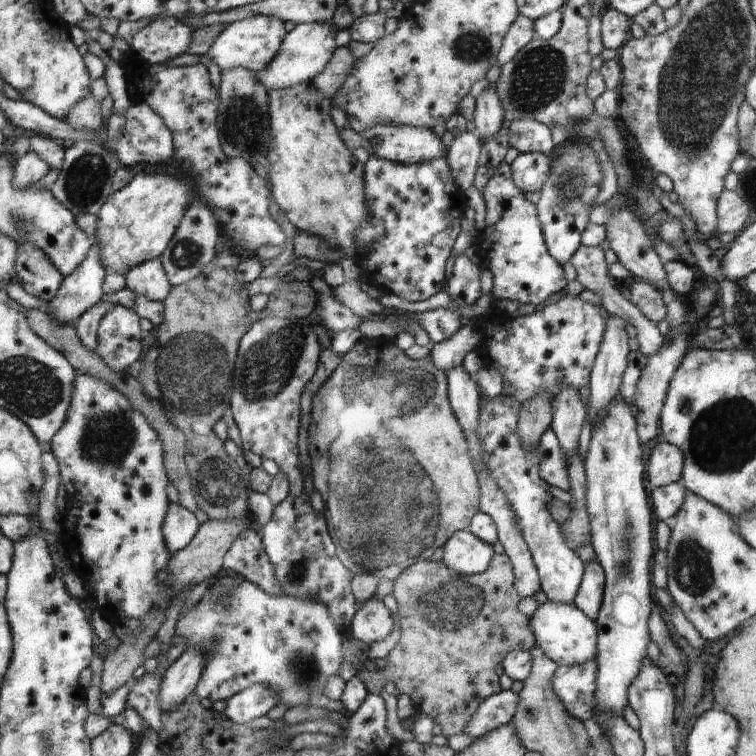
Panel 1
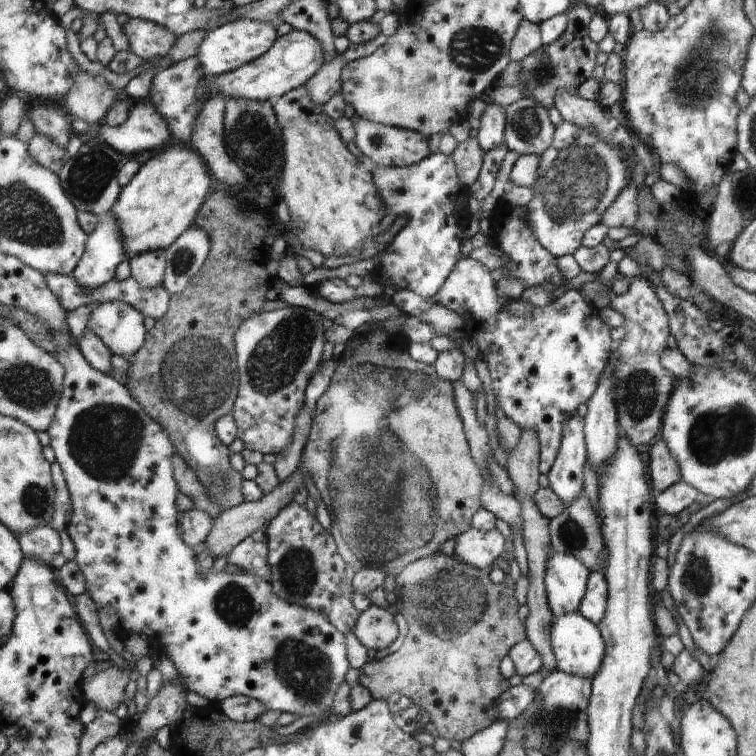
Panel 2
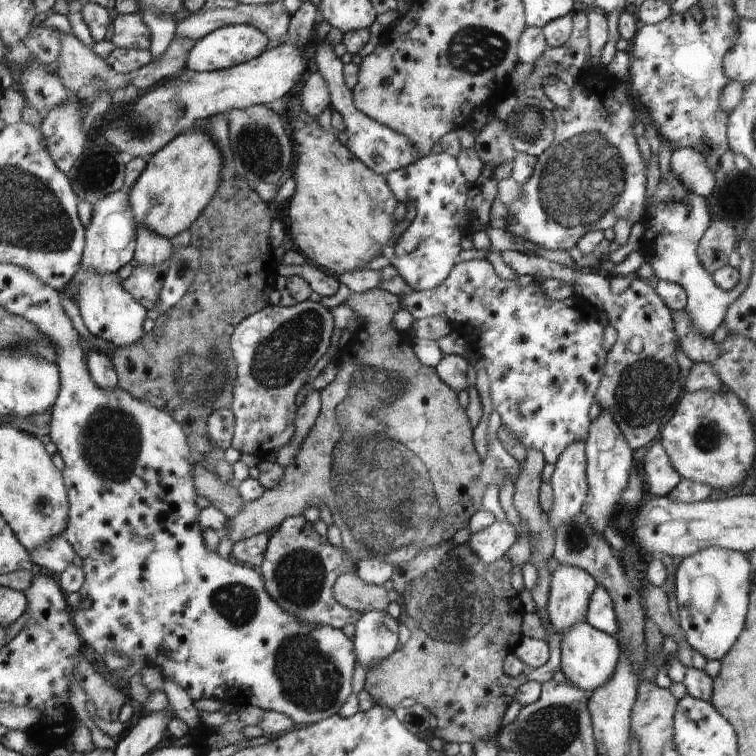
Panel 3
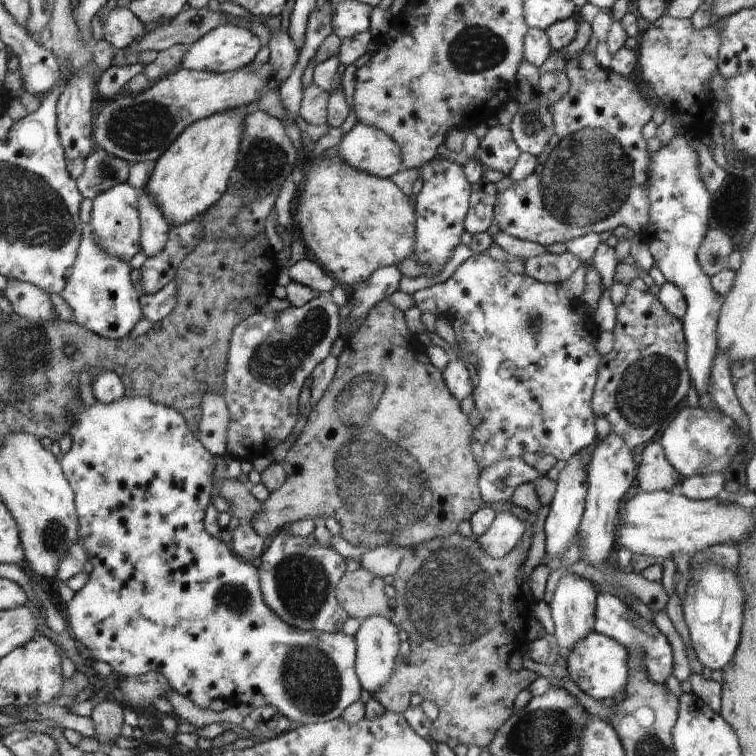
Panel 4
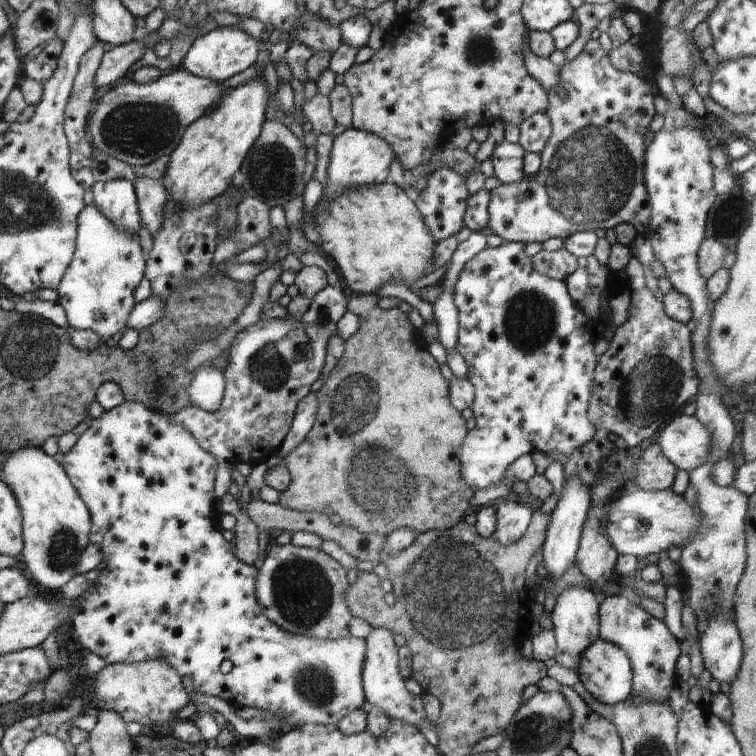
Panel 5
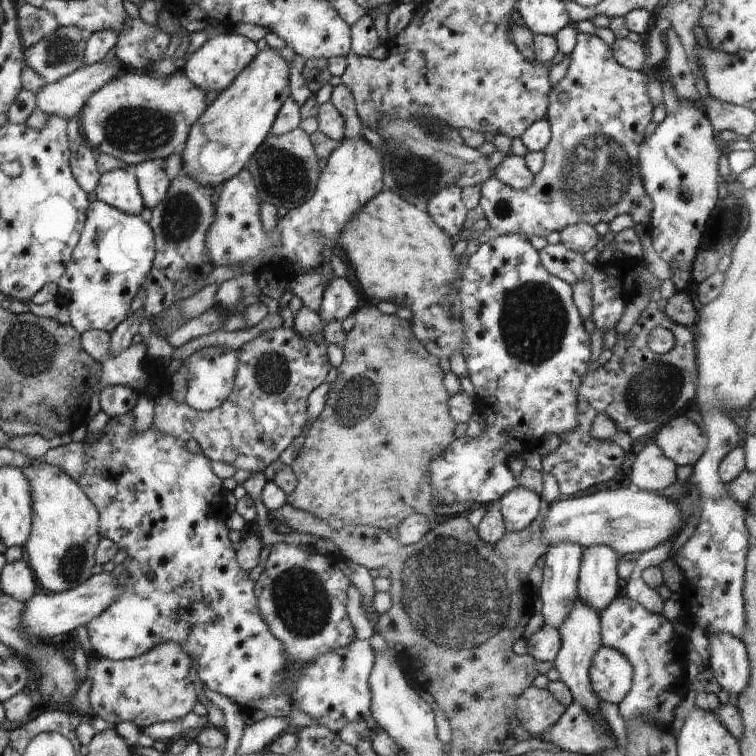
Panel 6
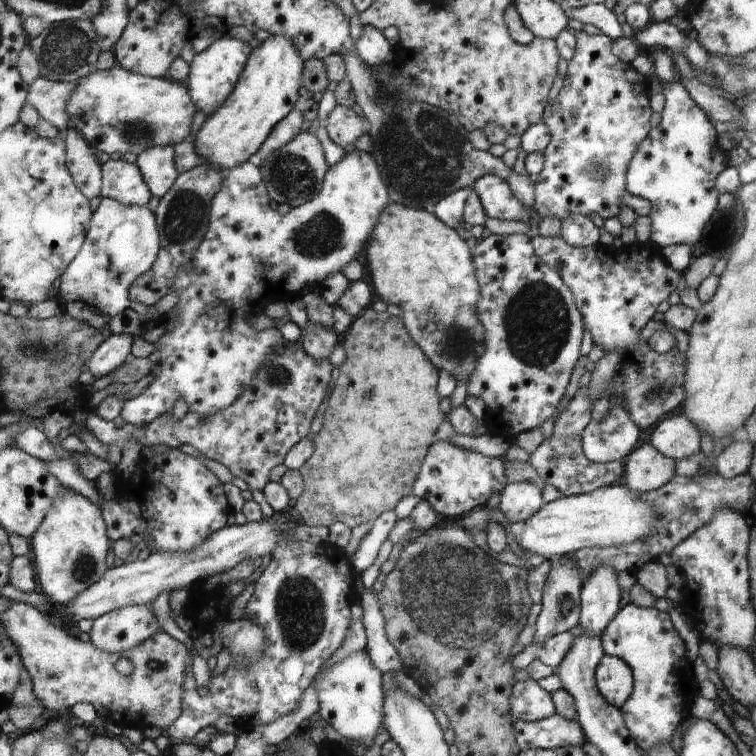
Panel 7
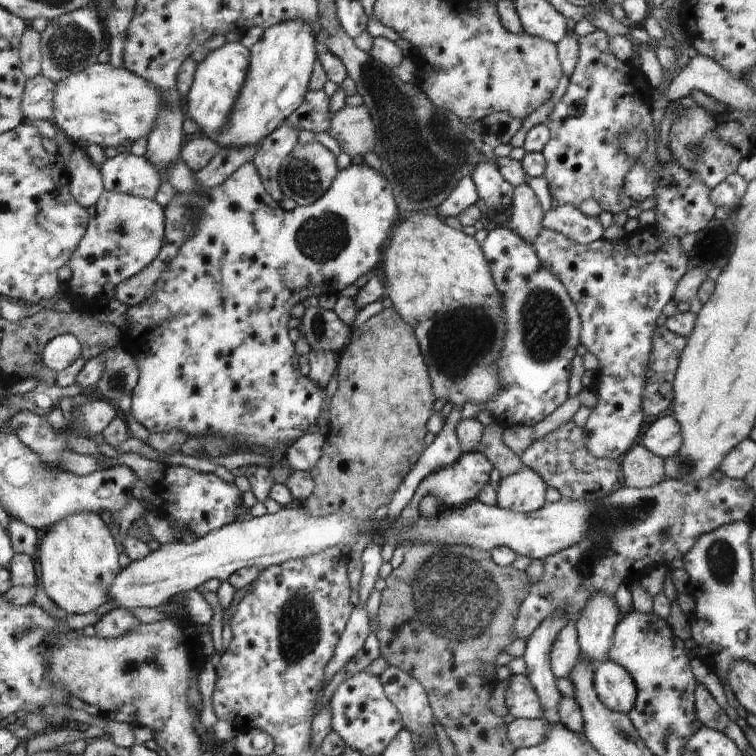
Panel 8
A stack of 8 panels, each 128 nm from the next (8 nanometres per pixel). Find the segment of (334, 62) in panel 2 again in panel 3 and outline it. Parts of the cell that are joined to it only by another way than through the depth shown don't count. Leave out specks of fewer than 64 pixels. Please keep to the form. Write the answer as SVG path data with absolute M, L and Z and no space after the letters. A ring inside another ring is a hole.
M318 72L308 73L298 88L299 100L304 110L314 117L331 106L330 88L326 79Z

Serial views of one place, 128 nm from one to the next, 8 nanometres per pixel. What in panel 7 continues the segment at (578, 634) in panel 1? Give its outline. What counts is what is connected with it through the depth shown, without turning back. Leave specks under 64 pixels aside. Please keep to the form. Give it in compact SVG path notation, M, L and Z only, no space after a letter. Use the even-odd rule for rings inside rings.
M604 655L595 673L600 694L612 706L621 708L628 702L634 686L633 672L623 659Z

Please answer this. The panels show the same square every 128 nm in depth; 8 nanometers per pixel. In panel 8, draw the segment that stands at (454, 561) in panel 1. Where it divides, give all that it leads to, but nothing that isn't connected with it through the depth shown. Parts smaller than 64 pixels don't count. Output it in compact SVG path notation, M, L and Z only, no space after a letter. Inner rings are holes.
M524 467L510 476L502 478L497 492L500 508L528 514L542 509L547 503L546 482L530 467Z

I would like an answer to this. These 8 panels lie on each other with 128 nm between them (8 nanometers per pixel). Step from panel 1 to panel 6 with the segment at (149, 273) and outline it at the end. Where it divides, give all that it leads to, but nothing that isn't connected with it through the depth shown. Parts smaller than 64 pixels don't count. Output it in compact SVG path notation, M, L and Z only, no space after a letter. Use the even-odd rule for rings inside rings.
M160 160L140 162L132 167L139 180L140 191L147 208L151 211L164 201L171 188L171 178Z

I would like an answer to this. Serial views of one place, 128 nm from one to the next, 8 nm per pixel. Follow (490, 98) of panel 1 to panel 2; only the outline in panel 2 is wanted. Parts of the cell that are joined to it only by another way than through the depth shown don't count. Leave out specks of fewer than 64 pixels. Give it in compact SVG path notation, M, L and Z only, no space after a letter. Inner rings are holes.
M491 100L487 101L480 117L477 141L485 153L498 145L504 144L503 138L507 128L507 109Z

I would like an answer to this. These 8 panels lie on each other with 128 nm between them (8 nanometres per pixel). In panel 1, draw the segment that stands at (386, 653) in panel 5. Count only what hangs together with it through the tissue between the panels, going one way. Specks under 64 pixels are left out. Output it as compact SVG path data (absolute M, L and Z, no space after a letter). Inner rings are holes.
M377 596L369 598L356 613L354 624L350 626L349 633L356 641L370 643L386 638L394 626L394 615Z

